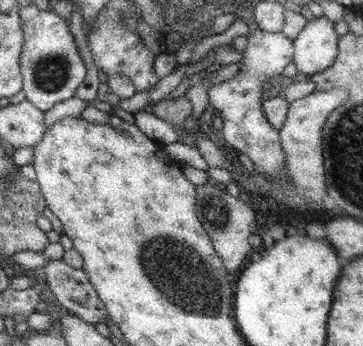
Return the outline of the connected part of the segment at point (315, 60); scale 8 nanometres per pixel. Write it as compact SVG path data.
M325 16L309 21L293 44L293 62L298 72L307 76L328 70L340 56L340 34L336 32L336 23Z

